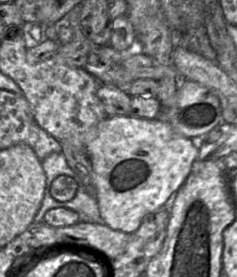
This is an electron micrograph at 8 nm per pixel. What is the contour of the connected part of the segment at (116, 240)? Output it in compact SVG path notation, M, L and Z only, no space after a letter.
M80 221L66 227L55 228L59 241L70 241L94 246L103 250L112 259L120 255L130 234L113 230L101 224Z

